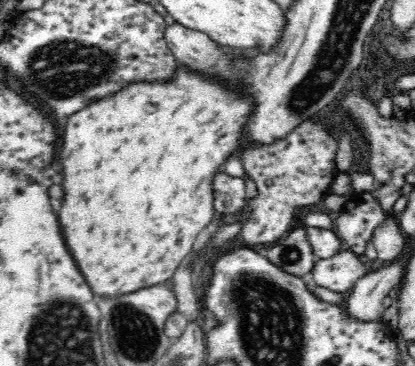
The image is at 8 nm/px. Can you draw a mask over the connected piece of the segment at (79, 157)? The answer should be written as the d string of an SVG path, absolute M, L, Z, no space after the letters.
M178 62L174 74L170 78L164 80L156 80L156 82L134 82L128 84L124 90L112 94L110 98L102 98L92 102L88 108L72 114L66 120L64 126L64 144L60 148L60 161L62 162L62 172L64 172L64 202L62 202L62 210L58 214L60 224L62 224L62 232L66 238L66 244L72 252L72 256L76 258L76 264L80 266L80 272L86 276L92 292L96 296L104 294L104 296L116 297L141 290L142 288L150 288L164 284L166 280L171 279L180 268L182 261L190 257L196 240L206 230L212 222L215 207L213 178L224 172L223 165L229 157L239 151L245 142L245 126L255 109L255 100L242 96L240 92L236 92L235 84L225 82L223 78L217 76L209 76L201 72L194 72L184 64Z

